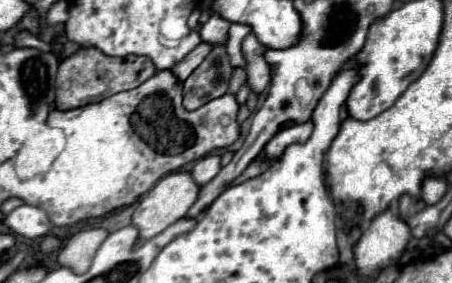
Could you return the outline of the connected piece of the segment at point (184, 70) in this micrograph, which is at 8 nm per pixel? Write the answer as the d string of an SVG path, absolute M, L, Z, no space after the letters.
M200 43L184 61L180 61L172 71L176 73L176 77L180 79L180 81L186 81L188 79L188 75L208 57L208 53L212 51L212 47L214 45L210 45L210 43Z

